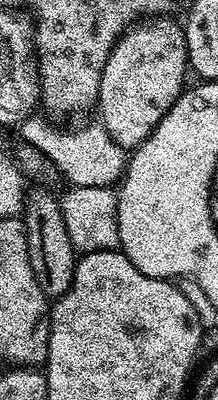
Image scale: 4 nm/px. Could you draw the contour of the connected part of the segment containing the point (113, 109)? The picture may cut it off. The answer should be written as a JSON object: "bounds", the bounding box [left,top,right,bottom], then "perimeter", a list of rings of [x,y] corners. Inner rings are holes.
{"bounds":[96,16,190,152],"perimeter":[[[159,16],[131,26],[114,45],[104,64],[98,85],[96,114],[108,136],[112,136],[112,140],[116,140],[116,144],[127,152],[148,140],[187,85],[190,57],[186,31],[181,21],[173,22],[172,19]]]}

